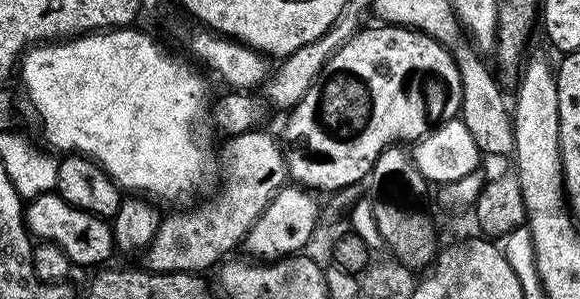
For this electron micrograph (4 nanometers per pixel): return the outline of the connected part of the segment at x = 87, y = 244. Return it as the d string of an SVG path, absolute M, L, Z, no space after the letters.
M58 193L43 194L30 200L25 207L25 222L32 237L45 243L55 243L76 268L98 268L108 262L106 259L113 252L112 224L93 213L85 213L69 205Z

